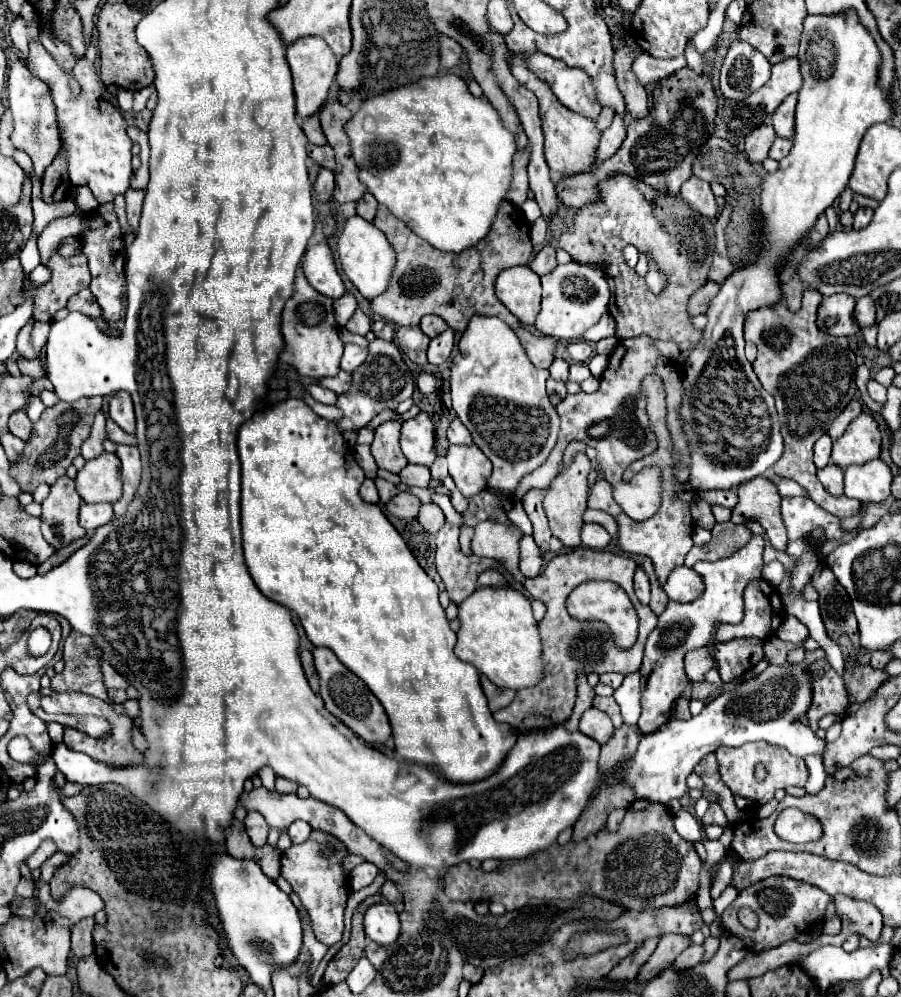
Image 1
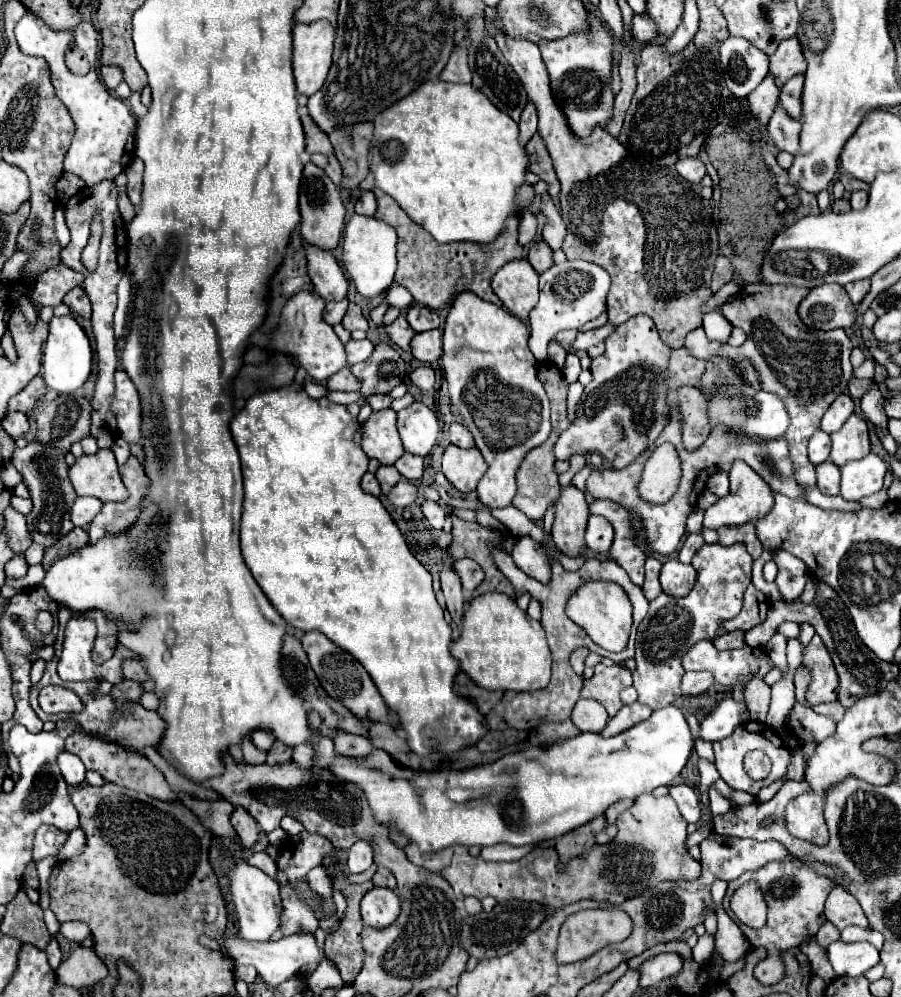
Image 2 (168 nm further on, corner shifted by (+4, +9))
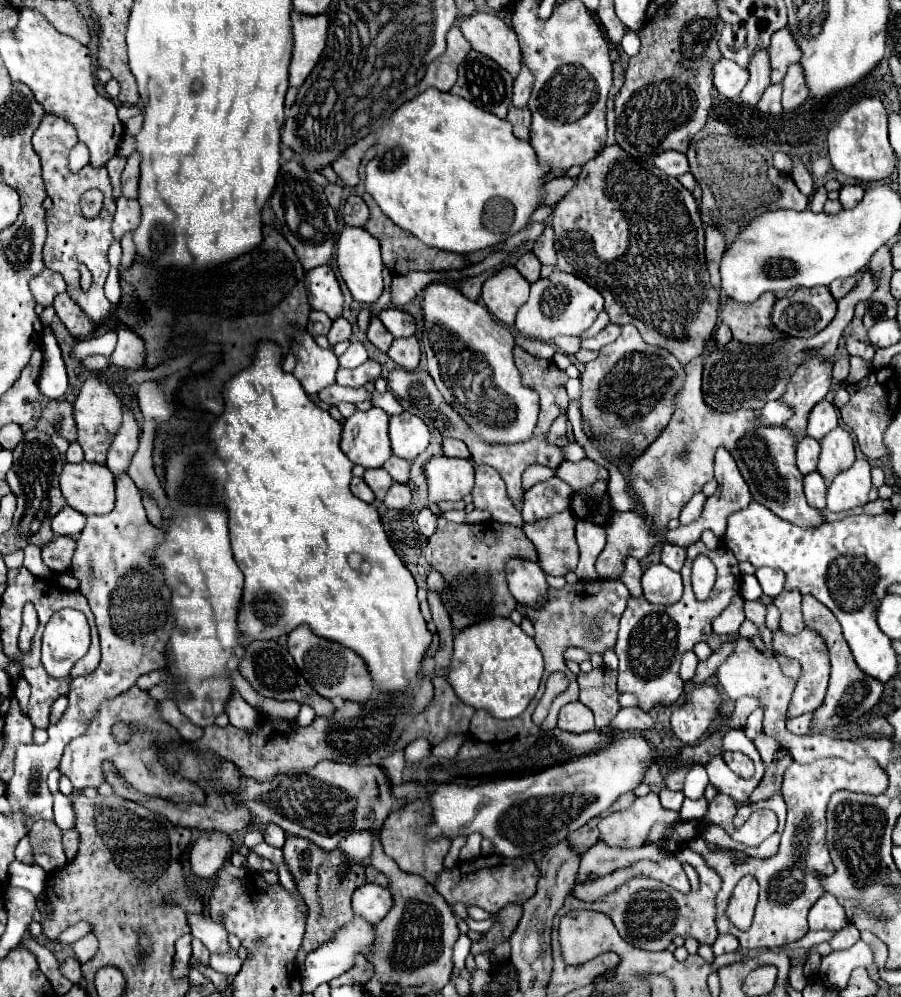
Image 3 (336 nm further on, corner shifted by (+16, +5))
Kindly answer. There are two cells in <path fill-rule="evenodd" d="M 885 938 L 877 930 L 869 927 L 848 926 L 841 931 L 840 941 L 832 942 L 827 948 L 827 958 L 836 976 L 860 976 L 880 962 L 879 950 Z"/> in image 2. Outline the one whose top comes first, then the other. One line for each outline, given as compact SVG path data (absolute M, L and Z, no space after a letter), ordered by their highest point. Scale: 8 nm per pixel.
M856 925L848 926L841 931L841 942L868 942L872 943L877 950L882 949L884 946L885 938L877 930L869 927L857 927Z
M832 942L827 958L835 975L840 977L863 975L881 961L879 950L868 942Z

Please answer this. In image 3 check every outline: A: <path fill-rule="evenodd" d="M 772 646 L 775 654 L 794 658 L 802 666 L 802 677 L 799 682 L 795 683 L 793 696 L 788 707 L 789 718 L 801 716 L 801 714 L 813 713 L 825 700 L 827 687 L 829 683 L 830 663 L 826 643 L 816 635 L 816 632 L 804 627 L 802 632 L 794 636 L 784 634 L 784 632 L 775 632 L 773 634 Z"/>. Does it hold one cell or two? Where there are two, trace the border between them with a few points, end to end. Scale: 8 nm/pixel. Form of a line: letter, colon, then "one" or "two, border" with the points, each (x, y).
A: one

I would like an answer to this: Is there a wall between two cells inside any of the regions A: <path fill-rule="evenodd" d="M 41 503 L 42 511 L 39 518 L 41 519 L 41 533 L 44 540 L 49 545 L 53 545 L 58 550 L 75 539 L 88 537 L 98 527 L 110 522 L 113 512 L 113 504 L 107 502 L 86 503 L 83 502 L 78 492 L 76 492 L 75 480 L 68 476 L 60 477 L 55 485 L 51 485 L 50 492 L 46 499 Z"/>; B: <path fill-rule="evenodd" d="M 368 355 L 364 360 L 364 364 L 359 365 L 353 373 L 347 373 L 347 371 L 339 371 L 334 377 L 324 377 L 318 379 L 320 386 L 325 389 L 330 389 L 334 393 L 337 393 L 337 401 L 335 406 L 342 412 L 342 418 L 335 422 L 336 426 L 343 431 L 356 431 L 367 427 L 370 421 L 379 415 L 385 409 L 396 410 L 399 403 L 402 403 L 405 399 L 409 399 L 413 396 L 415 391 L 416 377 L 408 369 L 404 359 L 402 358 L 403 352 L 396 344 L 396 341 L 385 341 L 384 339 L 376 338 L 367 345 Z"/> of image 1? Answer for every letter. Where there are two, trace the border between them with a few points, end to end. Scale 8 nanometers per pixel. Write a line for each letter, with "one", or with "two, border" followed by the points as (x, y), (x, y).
A: two, border (82, 501), (78, 509), (78, 522), (88, 534)
B: two, border (351, 373), (351, 381), (347, 391), (337, 395)

